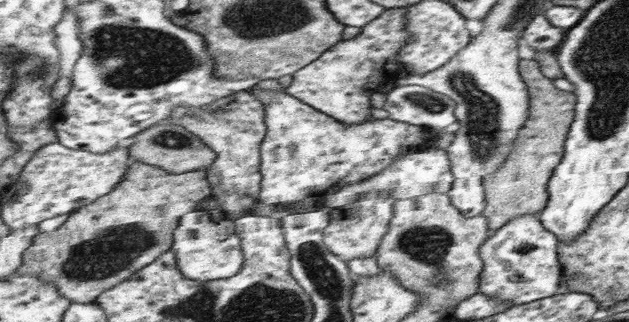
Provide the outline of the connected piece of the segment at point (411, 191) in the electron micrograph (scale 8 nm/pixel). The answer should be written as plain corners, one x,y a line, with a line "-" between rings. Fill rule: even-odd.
426,148
418,151
405,152
403,156
395,158
387,168
383,168
381,172
377,172
375,176
365,178
354,184
347,184
340,190
334,191
332,194
324,195
324,206
332,208
333,211
340,211
346,205
353,205
354,200
362,193
368,190
389,190
389,194
395,200
406,198
416,198
423,194
431,192
444,192
450,190
453,182
453,174
449,165
447,154
442,149

